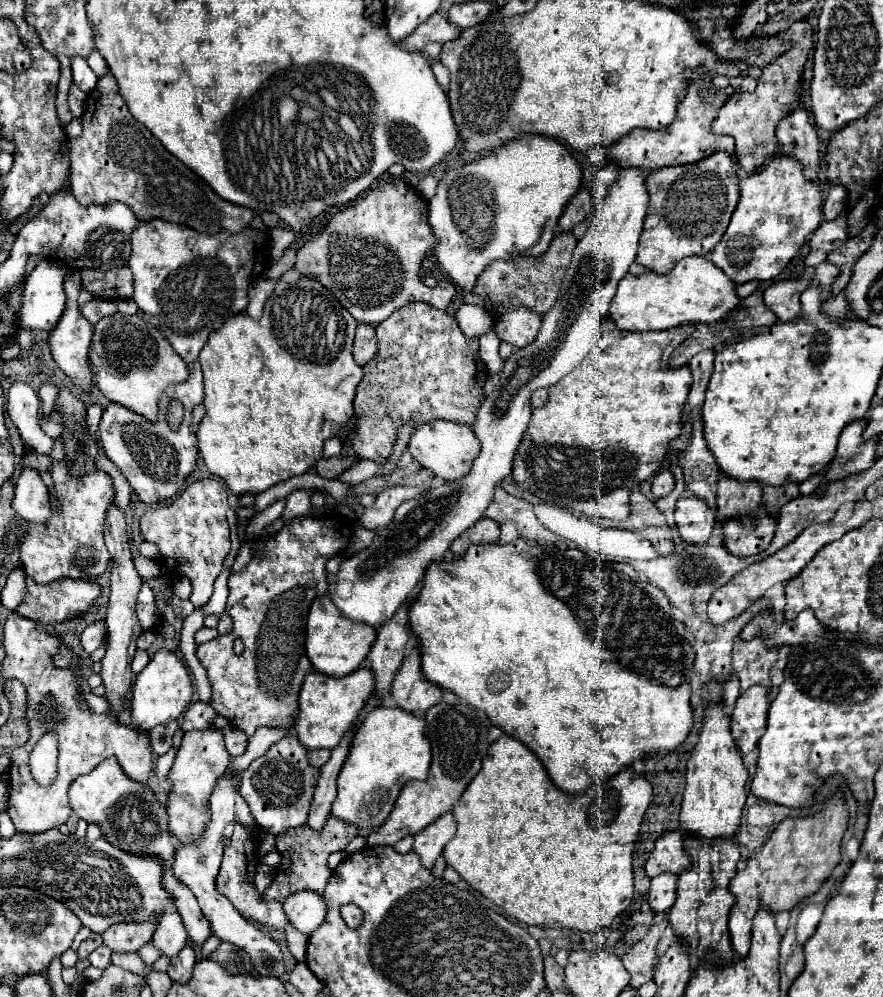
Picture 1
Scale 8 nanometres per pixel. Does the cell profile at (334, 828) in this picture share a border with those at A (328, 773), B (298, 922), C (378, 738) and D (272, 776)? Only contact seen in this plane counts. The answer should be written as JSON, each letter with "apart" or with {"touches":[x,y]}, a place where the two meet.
{"A":{"touches":[320,829]},"B":{"touches":[303,890]},"C":{"touches":[344,822]},"D":{"touches":[291,828]}}

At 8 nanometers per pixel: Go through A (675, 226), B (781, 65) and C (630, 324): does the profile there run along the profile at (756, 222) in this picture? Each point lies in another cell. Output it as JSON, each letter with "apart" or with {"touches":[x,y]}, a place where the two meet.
{"A":{"touches":[730,217]},"B":{"touches":[764,163]},"C":{"touches":[722,270]}}

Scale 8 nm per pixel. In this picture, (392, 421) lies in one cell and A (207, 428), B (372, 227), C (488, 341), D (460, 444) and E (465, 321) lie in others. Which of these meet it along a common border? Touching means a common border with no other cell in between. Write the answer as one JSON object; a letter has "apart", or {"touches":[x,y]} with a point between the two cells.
{"A":{"touches":[355,391]},"B":{"touches":[408,303]},"C":{"touches":[481,358]},"D":{"touches":[446,419]},"E":{"touches":[462,331]}}

